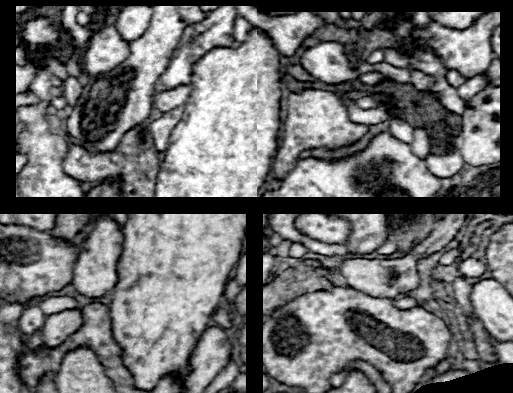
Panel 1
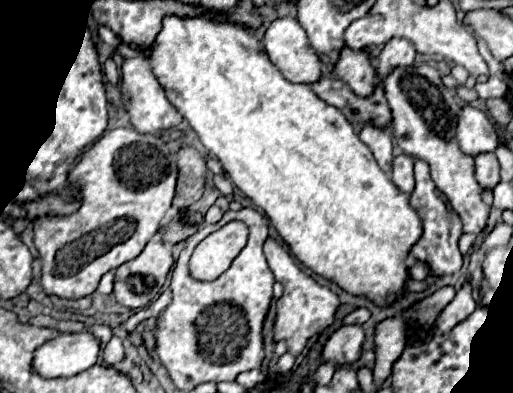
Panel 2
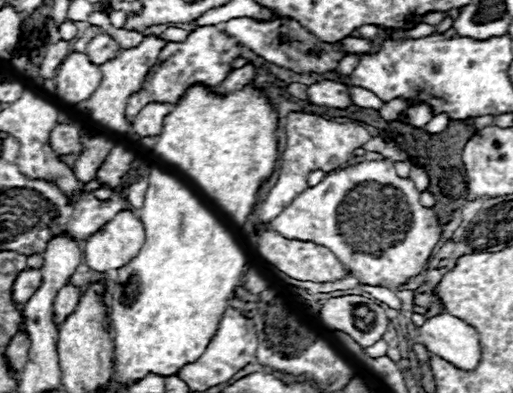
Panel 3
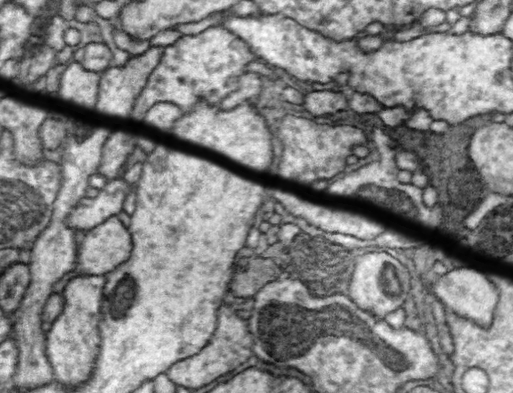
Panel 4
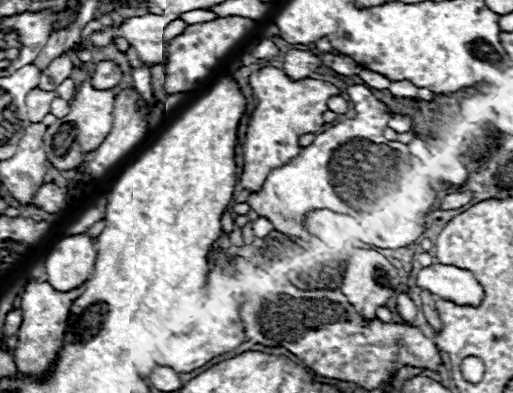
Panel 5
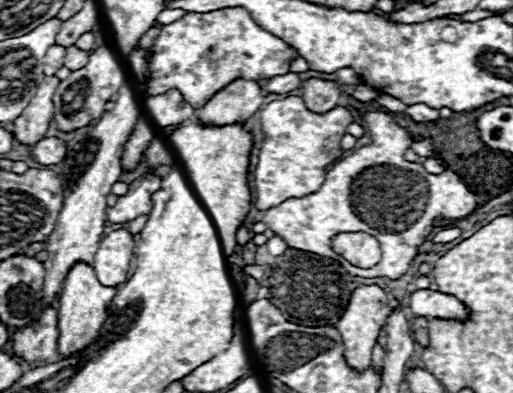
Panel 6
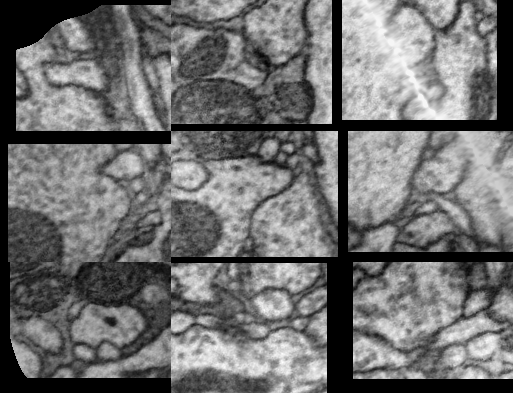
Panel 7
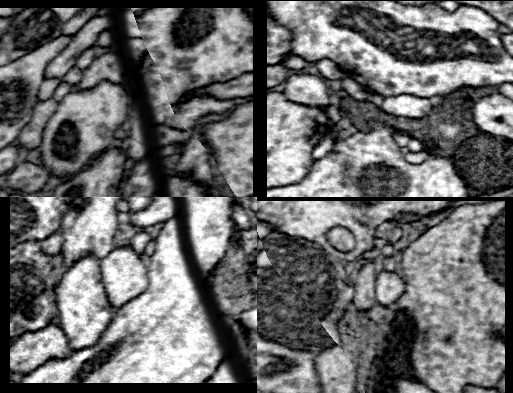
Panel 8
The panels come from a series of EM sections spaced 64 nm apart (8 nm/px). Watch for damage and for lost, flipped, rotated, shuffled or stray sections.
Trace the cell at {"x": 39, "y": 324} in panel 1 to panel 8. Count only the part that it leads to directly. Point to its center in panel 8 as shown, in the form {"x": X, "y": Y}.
{"x": 20, "y": 297}

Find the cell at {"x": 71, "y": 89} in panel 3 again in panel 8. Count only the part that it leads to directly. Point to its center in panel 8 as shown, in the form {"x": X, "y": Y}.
{"x": 82, "y": 128}

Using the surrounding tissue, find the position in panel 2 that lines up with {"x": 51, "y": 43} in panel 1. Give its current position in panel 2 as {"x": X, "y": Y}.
{"x": 512, "y": 97}

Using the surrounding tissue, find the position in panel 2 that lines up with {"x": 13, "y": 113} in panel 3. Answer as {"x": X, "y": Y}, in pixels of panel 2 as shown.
{"x": 450, "y": 14}

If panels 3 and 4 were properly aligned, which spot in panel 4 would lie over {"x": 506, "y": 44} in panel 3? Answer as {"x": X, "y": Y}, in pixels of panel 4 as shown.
{"x": 508, "y": 45}

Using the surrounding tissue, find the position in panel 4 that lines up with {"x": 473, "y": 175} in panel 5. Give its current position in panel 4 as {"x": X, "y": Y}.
{"x": 466, "y": 230}

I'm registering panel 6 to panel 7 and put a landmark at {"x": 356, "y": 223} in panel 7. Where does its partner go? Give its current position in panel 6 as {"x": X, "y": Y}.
{"x": 229, "y": 142}

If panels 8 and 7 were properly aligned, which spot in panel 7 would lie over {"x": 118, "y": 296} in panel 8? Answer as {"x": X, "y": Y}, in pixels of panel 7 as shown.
{"x": 406, "y": 8}

